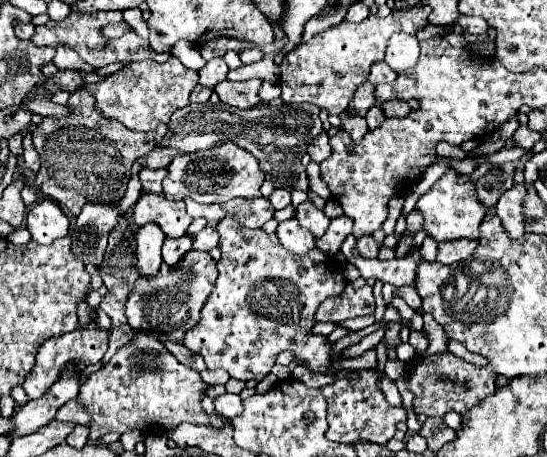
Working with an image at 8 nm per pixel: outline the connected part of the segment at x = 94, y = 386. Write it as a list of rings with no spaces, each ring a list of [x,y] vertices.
[[[136,333],[132,341],[120,347],[114,357],[92,373],[80,387],[78,403],[90,413],[90,441],[98,441],[106,433],[126,433],[140,429],[142,433],[166,433],[180,423],[210,423],[220,429],[224,417],[208,417],[202,411],[204,389],[208,385],[200,379],[200,373],[180,365],[172,353],[150,333]]]

